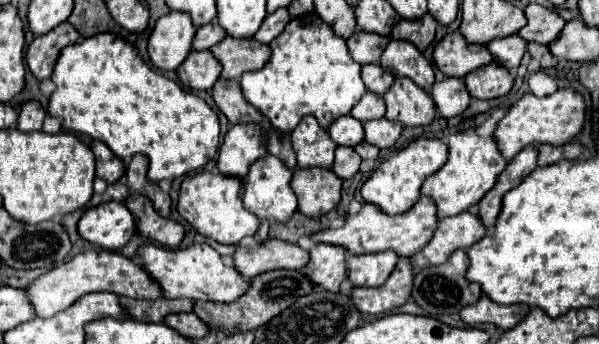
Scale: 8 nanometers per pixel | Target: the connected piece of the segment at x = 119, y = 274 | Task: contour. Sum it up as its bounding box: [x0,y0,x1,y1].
[28,250,162,318]

